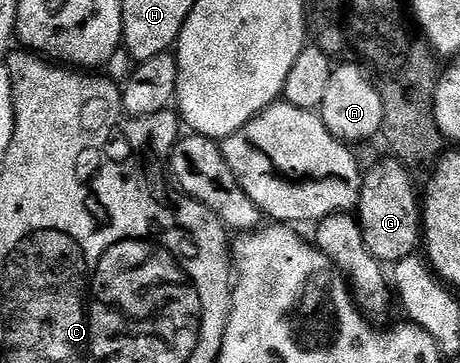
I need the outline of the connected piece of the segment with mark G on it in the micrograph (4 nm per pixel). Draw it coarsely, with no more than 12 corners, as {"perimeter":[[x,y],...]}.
{"perimeter":[[403,165],[364,174],[357,218],[385,265],[416,252],[421,209]]}

